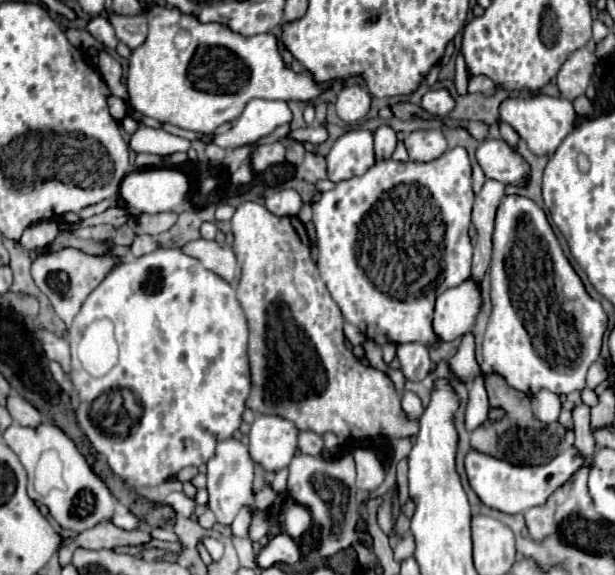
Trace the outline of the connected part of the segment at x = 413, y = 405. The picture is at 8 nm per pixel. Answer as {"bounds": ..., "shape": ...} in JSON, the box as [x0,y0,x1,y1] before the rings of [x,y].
{"bounds":[402,391,424,419],"shape":[[[404,391],[402,393],[402,407],[404,407],[404,411],[406,411],[406,415],[410,419],[418,419],[422,415],[422,411],[424,411],[418,395],[412,393],[412,391]]]}

